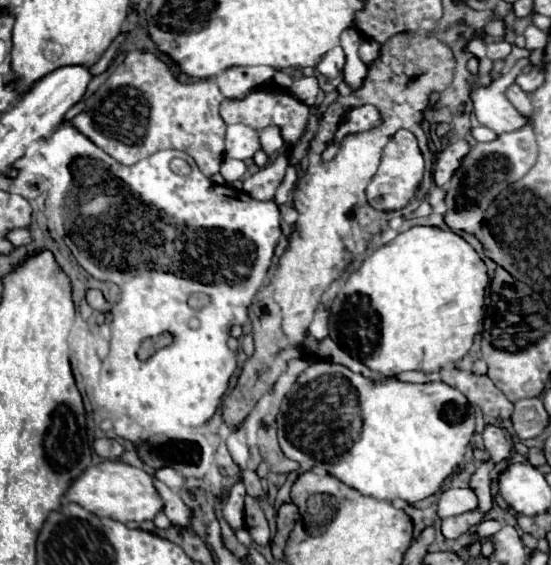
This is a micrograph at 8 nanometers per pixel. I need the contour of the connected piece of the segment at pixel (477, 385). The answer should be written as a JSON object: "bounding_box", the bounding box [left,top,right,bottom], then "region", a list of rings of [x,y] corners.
{"bounding_box":[397,369,513,419],"region":[[[441,369],[435,373],[419,373],[419,371],[409,371],[407,375],[399,373],[397,379],[399,381],[407,379],[407,383],[433,383],[433,381],[447,383],[465,393],[471,405],[479,405],[485,415],[491,415],[495,419],[511,419],[513,413],[513,403],[493,385],[493,381],[487,375],[479,377],[459,369]]]}

